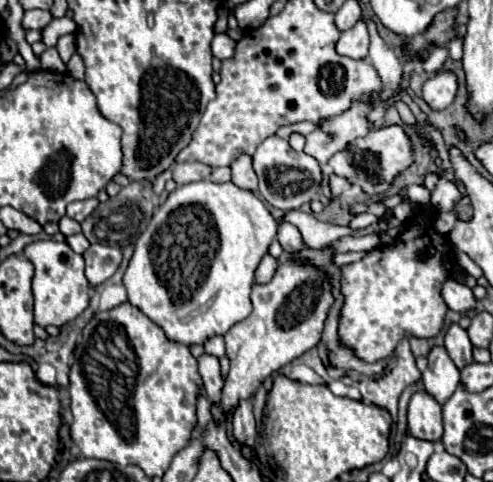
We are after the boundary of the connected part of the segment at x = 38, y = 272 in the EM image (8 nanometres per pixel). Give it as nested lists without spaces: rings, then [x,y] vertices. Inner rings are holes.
[[[40,240],[22,250],[22,256],[34,264],[32,294],[34,294],[34,322],[42,328],[64,326],[80,316],[90,302],[90,284],[84,278],[84,258],[76,254],[66,242]]]

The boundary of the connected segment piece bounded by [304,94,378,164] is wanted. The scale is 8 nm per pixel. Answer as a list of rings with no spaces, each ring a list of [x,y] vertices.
[[[372,94],[370,100],[352,102],[356,102],[356,108],[322,120],[318,128],[306,136],[304,152],[316,158],[320,164],[326,164],[336,152],[342,152],[352,140],[364,138],[370,132],[372,124],[368,120],[368,114],[374,110],[378,94]]]

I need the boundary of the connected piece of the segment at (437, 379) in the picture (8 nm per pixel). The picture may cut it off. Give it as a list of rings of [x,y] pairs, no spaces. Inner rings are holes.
[[[434,346],[428,354],[428,370],[422,374],[426,392],[444,404],[460,384],[460,370],[452,364],[442,346]]]

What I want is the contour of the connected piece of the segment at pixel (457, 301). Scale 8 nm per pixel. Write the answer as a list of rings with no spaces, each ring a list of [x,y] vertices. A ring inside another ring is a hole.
[[[448,280],[442,288],[442,296],[448,304],[450,310],[460,312],[460,314],[468,314],[470,310],[476,308],[476,298],[472,294],[472,290],[464,284],[458,284],[454,280]]]

